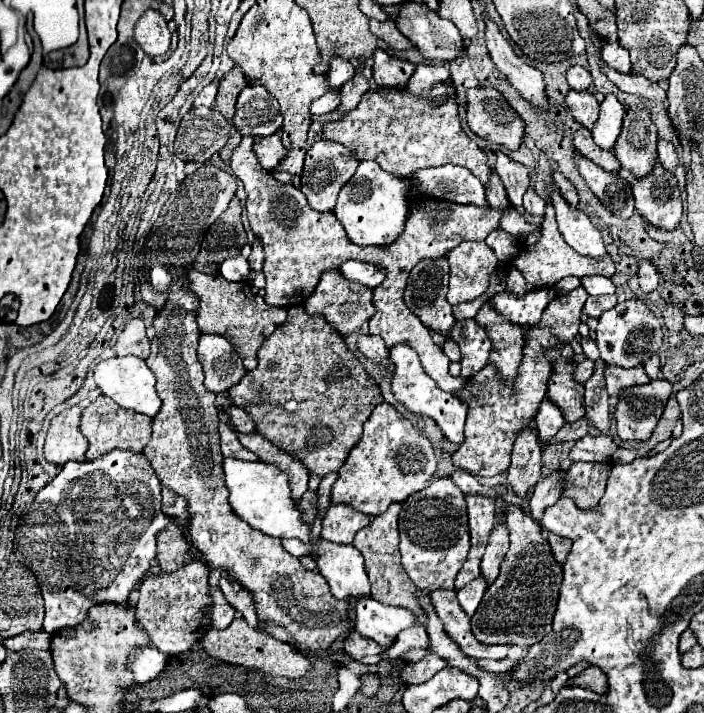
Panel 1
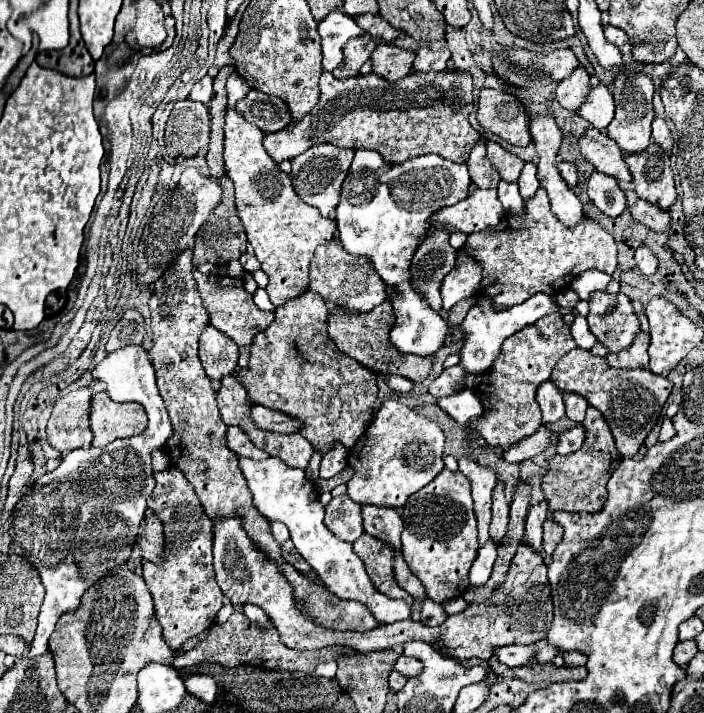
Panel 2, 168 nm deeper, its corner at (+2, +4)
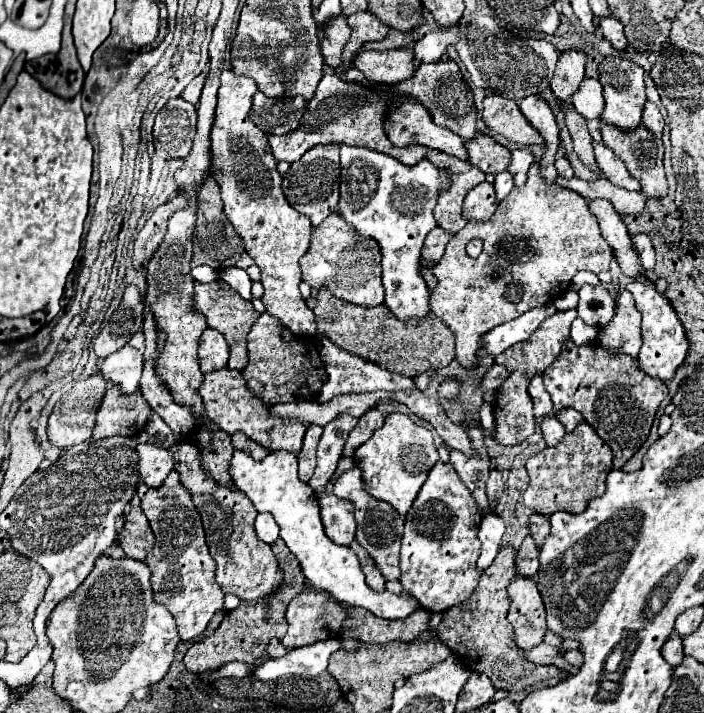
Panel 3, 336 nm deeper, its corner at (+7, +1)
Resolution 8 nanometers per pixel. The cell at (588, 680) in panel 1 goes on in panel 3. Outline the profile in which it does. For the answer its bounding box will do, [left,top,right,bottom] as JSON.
[437,546,569,692]

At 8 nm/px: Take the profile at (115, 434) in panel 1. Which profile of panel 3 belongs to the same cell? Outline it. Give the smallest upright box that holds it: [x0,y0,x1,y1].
[93,384,151,440]

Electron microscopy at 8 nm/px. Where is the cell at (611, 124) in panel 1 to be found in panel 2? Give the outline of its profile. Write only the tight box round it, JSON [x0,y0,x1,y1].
[578,83,614,131]

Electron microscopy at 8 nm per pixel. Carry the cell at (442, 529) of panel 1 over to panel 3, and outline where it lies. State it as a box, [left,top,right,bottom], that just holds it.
[399,462,481,612]

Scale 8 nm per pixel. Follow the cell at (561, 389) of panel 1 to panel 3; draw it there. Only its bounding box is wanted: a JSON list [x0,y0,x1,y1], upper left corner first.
[557,408,583,434]

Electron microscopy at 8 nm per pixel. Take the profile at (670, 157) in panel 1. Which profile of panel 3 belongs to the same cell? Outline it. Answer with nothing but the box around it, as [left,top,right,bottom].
[641,102,663,138]

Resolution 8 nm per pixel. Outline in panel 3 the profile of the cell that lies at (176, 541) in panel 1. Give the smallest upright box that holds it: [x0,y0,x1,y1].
[117,506,155,560]

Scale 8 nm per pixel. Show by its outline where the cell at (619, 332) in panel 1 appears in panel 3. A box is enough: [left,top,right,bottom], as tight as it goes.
[577,284,615,330]

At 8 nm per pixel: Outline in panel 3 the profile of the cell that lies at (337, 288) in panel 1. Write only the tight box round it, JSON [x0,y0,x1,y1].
[299,212,383,308]

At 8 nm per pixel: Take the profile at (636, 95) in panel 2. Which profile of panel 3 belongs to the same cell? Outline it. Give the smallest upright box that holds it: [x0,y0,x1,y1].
[599,56,645,130]

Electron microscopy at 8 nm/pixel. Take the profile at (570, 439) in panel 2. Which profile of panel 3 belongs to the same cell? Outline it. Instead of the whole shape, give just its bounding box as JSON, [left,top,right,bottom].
[541,416,565,446]

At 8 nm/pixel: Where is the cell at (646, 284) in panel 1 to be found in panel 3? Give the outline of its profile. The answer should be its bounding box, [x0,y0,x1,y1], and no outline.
[633,234,655,270]

